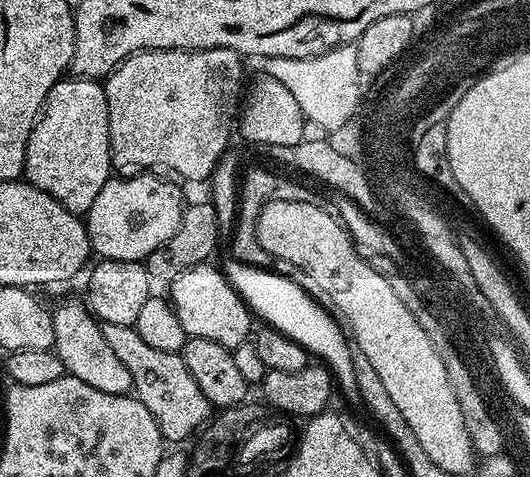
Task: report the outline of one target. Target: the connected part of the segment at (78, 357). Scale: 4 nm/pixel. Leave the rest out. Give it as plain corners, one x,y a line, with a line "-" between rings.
85,301
60,303
58,307
53,307
51,320
54,333
52,349
60,356
69,377
84,380
84,384
92,384
92,388
100,388
100,392
131,393
128,368
124,368
124,364
120,364
120,359
113,354
112,348
108,348
108,340
104,340
102,327
90,313

